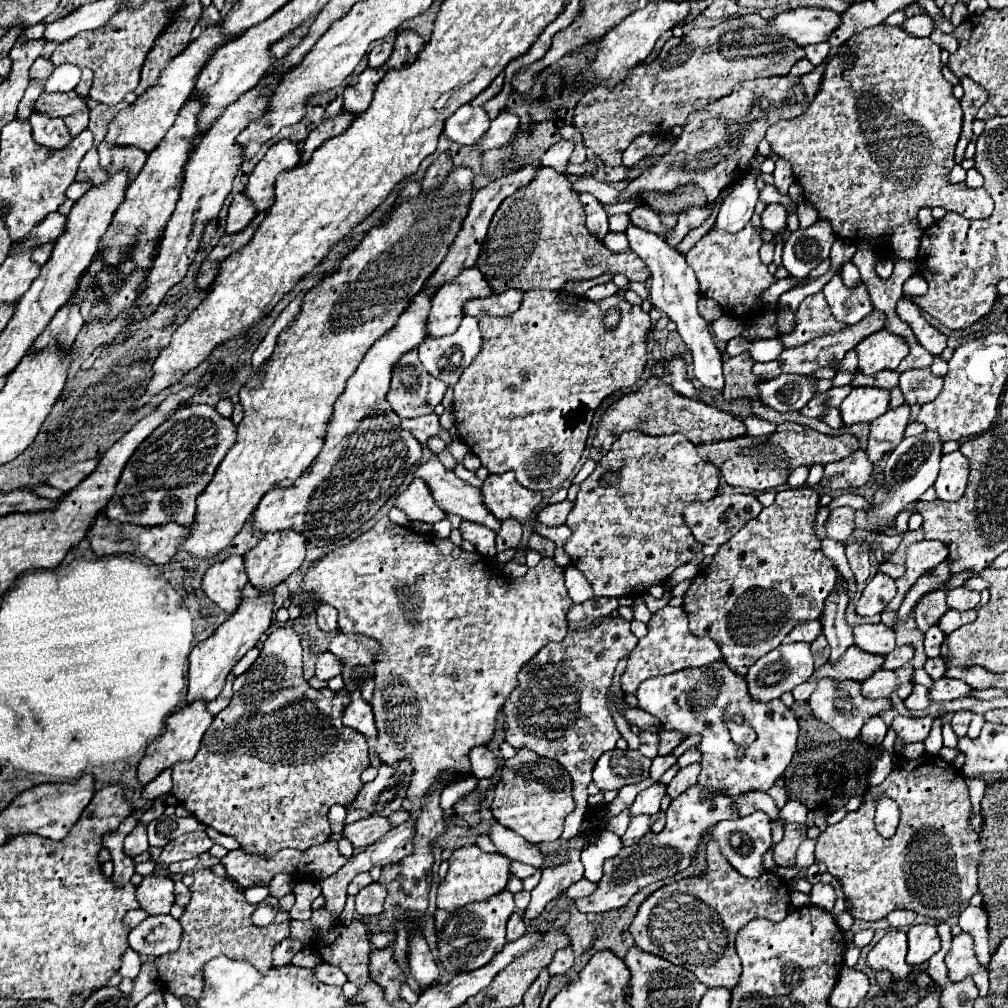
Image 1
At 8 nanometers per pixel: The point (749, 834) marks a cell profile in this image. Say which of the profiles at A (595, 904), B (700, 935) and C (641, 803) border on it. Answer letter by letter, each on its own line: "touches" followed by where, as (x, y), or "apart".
A: touches (722, 820)
B: touches (732, 865)
C: apart

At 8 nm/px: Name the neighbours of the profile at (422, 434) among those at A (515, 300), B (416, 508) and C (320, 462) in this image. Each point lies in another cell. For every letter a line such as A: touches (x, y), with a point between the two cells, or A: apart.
A: apart
B: apart
C: touches (409, 433)

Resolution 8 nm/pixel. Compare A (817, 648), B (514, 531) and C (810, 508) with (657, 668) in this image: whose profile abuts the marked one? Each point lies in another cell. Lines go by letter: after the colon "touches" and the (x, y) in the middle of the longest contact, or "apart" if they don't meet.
A: apart
B: apart
C: touches (701, 636)

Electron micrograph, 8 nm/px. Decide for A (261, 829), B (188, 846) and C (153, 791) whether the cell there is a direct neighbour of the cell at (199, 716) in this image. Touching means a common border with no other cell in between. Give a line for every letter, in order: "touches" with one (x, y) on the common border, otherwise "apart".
A: touches (199, 746)
B: apart
C: touches (158, 774)

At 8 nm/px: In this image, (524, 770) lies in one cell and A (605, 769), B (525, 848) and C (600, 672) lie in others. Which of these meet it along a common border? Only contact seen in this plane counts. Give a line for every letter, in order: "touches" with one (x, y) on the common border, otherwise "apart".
A: apart
B: touches (517, 834)
C: touches (567, 773)

